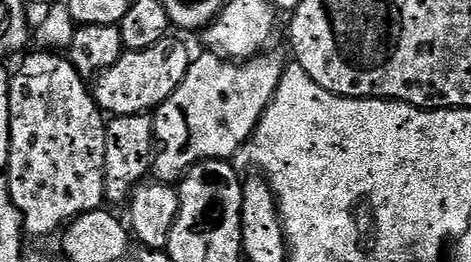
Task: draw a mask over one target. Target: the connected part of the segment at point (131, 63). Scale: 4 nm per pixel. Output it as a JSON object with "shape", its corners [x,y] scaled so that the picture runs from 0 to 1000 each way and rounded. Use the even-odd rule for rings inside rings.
{"shape":[[[372,137],[335,153],[335,168],[308,191],[270,195],[255,218],[251,244],[242,244],[242,260],[219,271],[202,302],[204,397],[223,439],[251,450],[329,424],[365,363],[369,336],[386,321],[410,218],[410,195],[399,195],[397,168],[380,160]]]}

